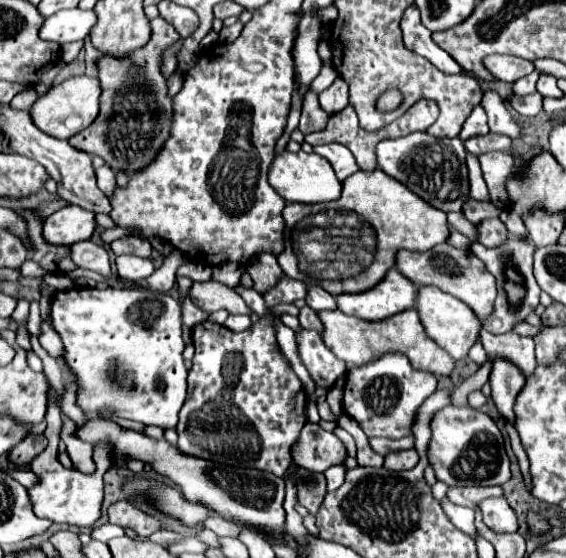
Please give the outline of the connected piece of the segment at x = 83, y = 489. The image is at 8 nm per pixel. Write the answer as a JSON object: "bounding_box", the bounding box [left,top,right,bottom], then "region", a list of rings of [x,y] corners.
{"bounding_box":[29,396,115,527],"region":[[[49,396],[45,421],[47,427],[44,431],[48,439],[47,449],[41,451],[33,461],[31,469],[41,479],[35,487],[29,489],[31,503],[37,517],[51,519],[53,523],[77,525],[77,527],[93,527],[95,521],[101,517],[101,503],[103,503],[103,475],[107,469],[115,465],[115,445],[111,441],[97,441],[93,447],[93,461],[97,469],[93,473],[81,473],[77,469],[65,469],[58,460],[58,444],[62,426],[61,410],[56,403],[57,397]]]}

